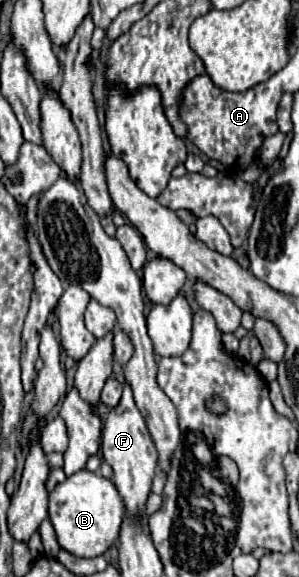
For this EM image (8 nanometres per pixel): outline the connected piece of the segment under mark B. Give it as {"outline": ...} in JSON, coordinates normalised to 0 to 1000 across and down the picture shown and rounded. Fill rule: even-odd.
{"outline":[[[268,815],[234,828],[221,828],[207,839],[194,839],[181,853],[167,853],[161,891],[187,919],[194,943],[214,953],[227,953],[261,967],[321,967],[321,964],[341,964],[355,953],[368,953],[395,939],[421,880],[375,832],[321,818]]]}

